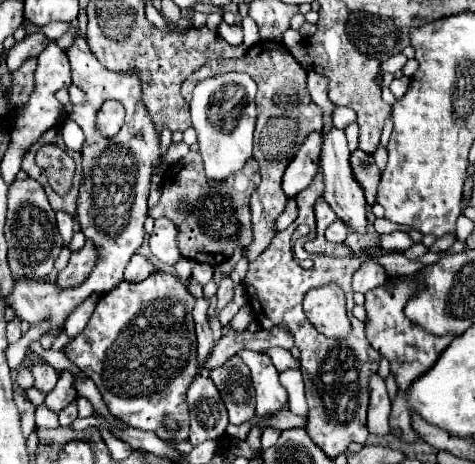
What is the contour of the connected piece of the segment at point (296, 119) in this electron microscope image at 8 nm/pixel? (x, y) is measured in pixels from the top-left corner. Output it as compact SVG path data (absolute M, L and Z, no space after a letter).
M258 40L254 46L248 48L246 56L240 60L222 60L222 62L208 62L204 68L200 68L200 74L206 78L218 76L224 72L246 72L252 76L252 80L258 84L258 122L254 130L254 158L260 164L262 182L258 190L252 194L252 232L254 242L242 252L248 262L254 262L264 248L270 246L270 240L276 234L276 218L282 214L286 206L286 194L282 192L282 174L290 160L294 160L298 148L302 146L302 140L310 132L322 132L322 110L316 108L316 104L310 100L308 88L306 88L306 70L292 58L292 54L286 50L282 42L274 40Z

